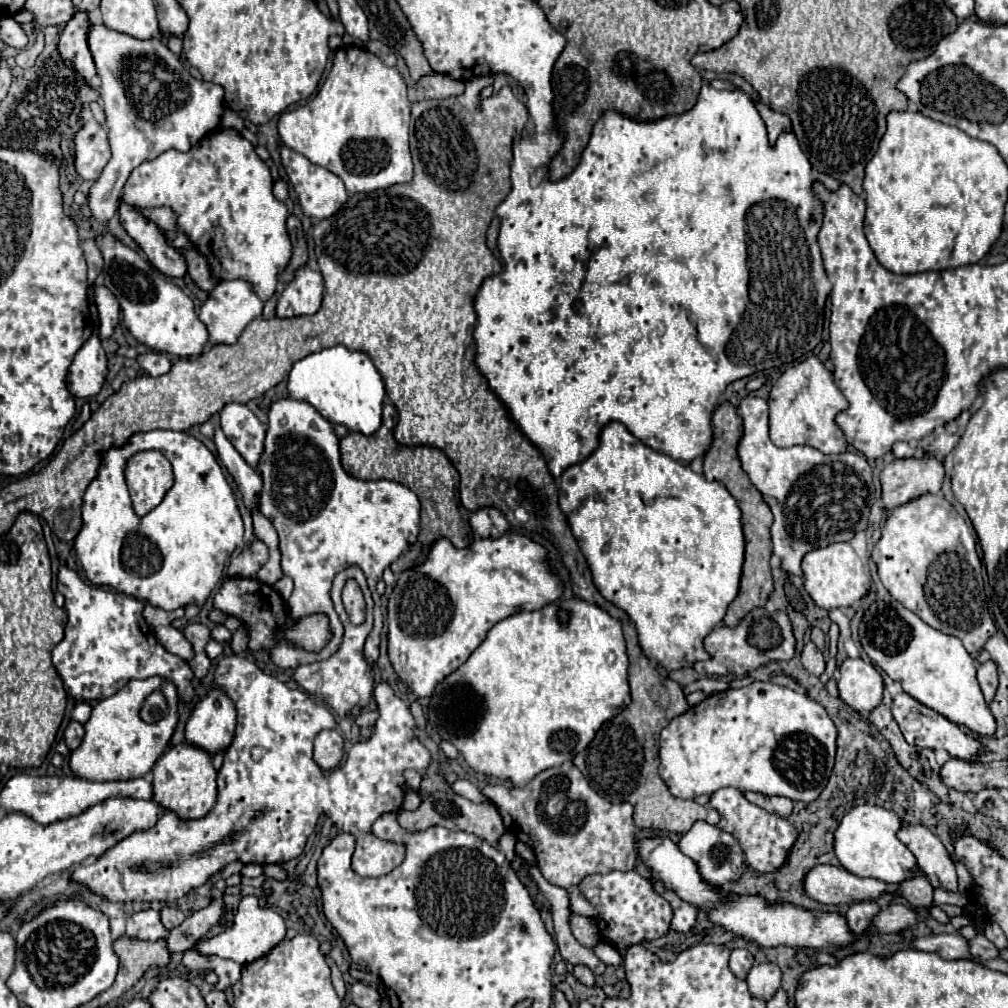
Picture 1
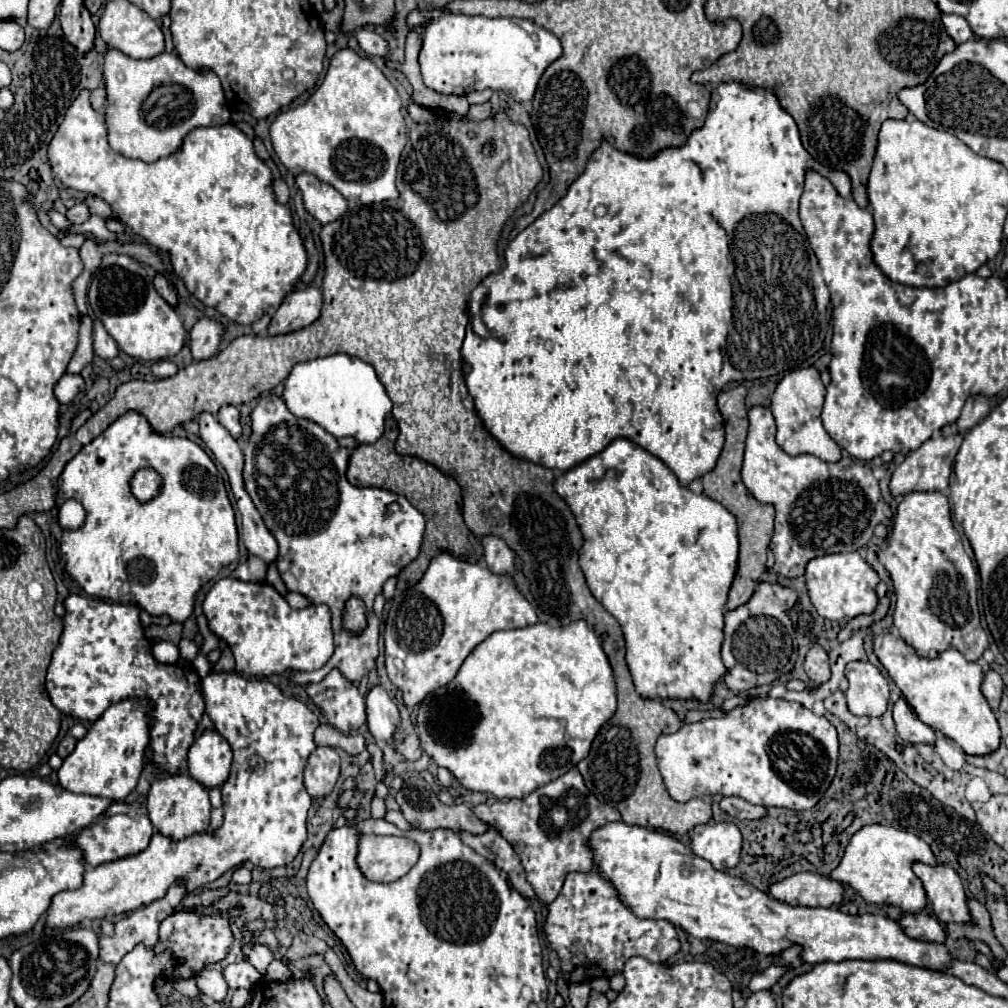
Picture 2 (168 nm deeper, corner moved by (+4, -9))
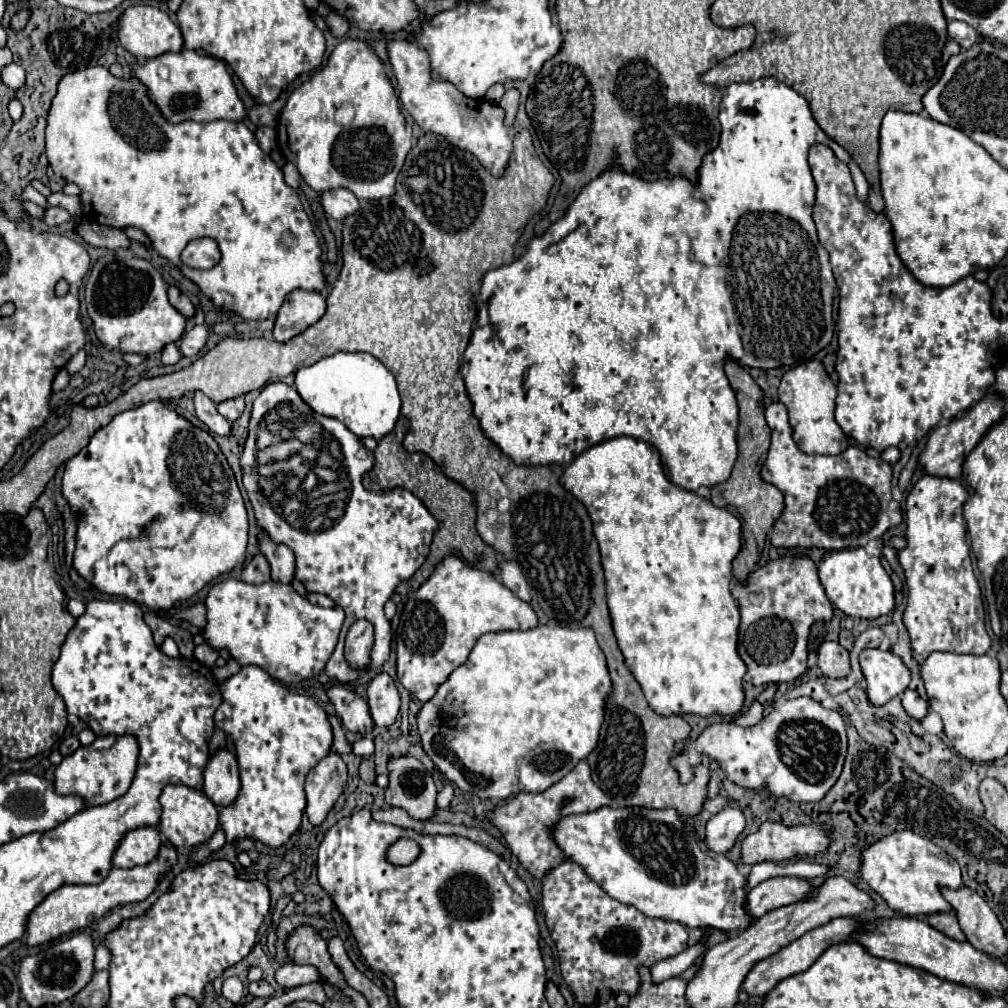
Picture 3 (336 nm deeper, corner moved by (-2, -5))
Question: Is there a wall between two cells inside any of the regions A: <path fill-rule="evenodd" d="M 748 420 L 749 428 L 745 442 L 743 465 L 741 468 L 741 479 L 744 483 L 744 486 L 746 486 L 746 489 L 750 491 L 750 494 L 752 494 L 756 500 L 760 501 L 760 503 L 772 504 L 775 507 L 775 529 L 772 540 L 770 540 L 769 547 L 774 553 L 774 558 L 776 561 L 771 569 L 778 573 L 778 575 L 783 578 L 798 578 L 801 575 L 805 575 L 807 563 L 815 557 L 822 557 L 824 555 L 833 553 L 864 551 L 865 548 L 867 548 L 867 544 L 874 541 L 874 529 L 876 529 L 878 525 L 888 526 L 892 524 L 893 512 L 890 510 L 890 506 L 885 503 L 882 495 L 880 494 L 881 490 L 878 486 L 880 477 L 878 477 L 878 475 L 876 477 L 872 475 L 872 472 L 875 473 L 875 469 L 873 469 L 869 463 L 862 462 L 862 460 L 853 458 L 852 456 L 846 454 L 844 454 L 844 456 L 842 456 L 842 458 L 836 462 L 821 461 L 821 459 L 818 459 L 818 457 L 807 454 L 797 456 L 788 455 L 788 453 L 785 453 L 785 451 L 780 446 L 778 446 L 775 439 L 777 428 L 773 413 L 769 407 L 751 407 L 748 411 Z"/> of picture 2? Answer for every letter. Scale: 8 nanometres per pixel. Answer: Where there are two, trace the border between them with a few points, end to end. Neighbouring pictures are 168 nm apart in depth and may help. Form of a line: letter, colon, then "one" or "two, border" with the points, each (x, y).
A: one

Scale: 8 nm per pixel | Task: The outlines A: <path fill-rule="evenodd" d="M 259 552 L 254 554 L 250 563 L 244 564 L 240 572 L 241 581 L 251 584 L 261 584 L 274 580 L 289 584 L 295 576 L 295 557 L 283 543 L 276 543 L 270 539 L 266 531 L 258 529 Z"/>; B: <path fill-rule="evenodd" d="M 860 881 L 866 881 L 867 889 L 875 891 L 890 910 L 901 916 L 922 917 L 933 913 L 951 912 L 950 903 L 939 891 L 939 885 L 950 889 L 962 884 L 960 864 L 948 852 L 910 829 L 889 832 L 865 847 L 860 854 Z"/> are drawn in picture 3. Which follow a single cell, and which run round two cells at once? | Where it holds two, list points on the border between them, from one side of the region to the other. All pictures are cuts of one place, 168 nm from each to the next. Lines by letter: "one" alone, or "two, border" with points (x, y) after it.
A: two, border (258, 552), (266, 559), (270, 567), (271, 579)
B: one

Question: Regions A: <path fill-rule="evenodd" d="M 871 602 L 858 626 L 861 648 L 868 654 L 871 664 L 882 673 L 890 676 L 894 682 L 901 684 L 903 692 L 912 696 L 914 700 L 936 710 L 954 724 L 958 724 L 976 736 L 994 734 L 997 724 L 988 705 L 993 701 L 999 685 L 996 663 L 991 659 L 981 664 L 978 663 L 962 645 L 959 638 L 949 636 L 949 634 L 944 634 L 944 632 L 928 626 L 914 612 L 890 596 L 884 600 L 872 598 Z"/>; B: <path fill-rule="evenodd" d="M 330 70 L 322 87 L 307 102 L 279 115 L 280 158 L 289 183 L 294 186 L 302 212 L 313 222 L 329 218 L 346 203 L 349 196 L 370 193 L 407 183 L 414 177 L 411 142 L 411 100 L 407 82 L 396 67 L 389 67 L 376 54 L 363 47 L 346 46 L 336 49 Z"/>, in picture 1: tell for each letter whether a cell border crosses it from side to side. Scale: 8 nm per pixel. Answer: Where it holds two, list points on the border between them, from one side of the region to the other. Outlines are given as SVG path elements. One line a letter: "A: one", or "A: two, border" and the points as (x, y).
A: two, border (977, 662), (976, 678), (987, 705)
B: two, border (279, 141), (305, 155), (314, 164), (322, 165), (331, 171), (350, 195)

